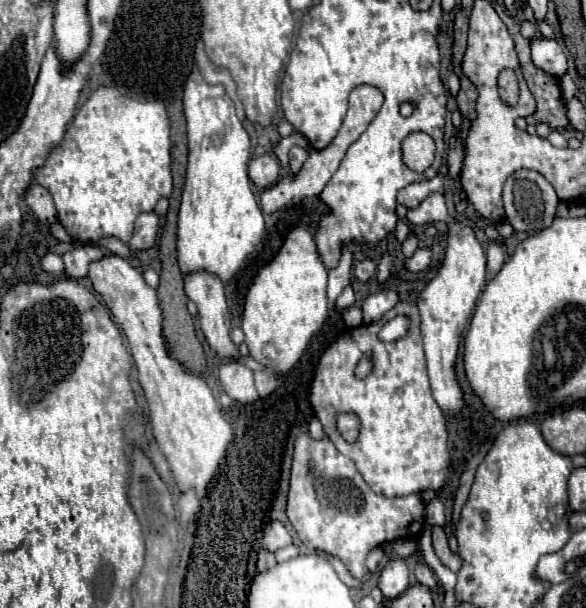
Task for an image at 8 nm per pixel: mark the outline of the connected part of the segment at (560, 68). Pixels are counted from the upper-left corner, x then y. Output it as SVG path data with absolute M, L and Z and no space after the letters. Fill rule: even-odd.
M542 35L532 37L530 49L532 49L532 61L538 69L558 79L566 73L566 55L562 53L556 39L546 39Z

